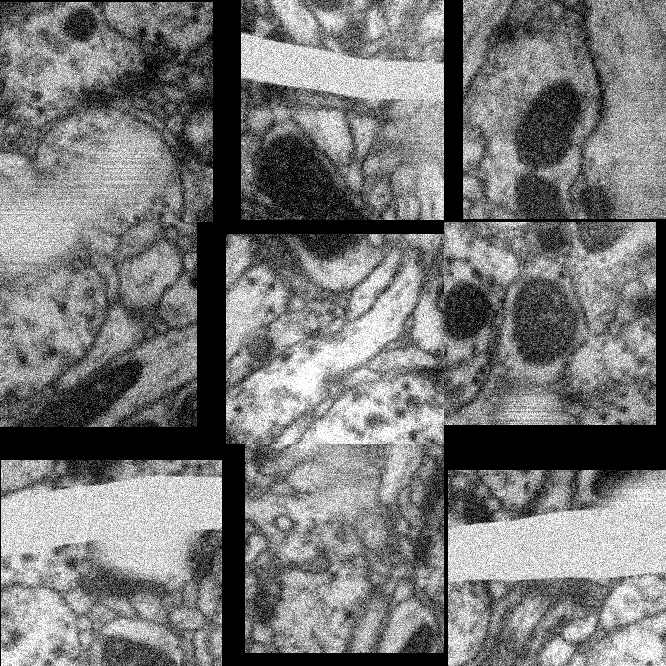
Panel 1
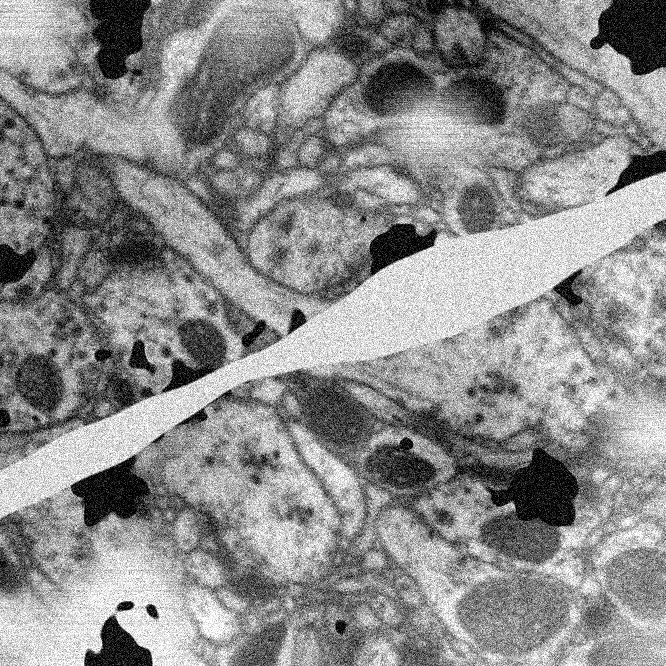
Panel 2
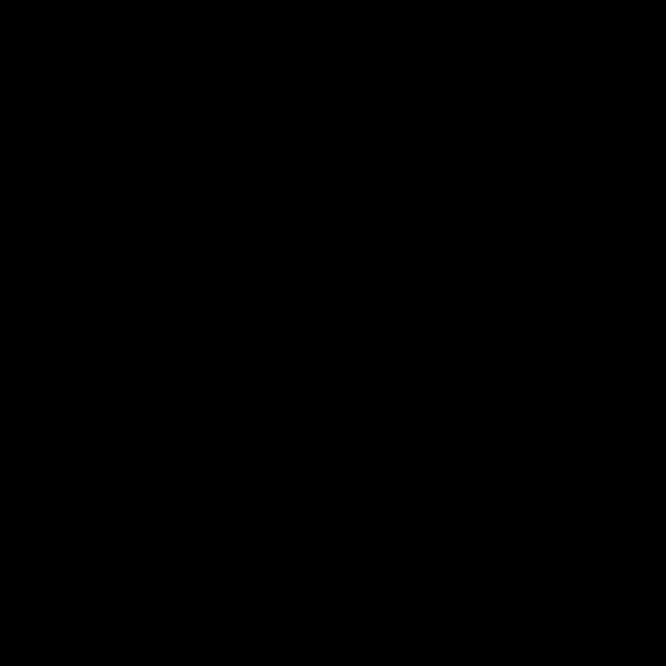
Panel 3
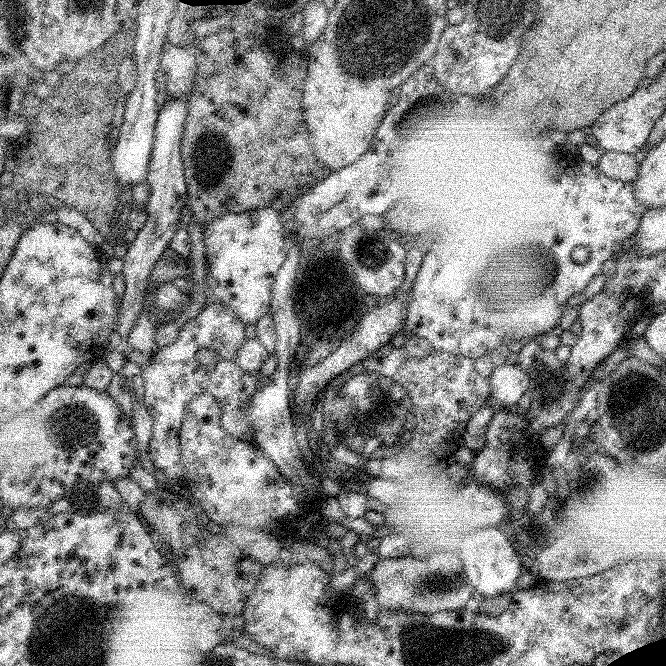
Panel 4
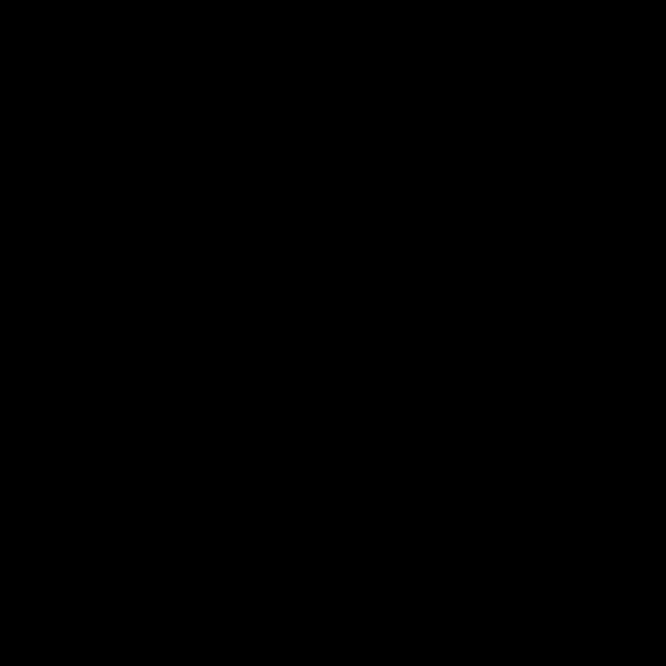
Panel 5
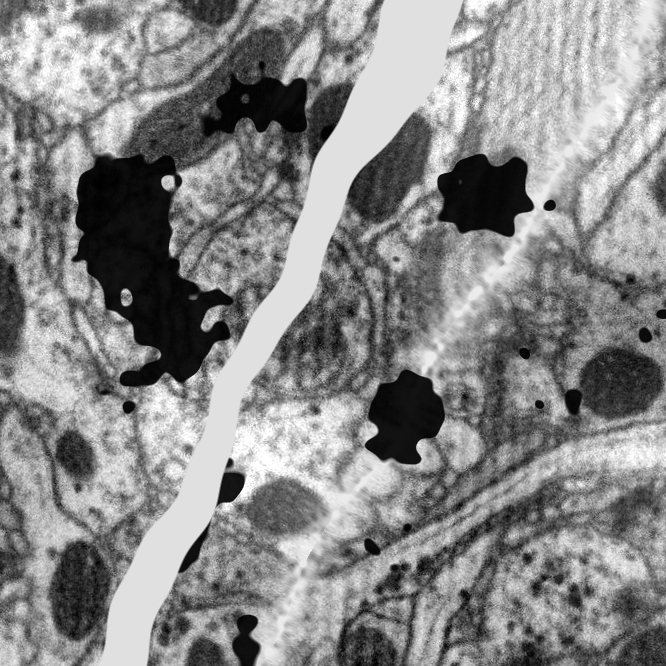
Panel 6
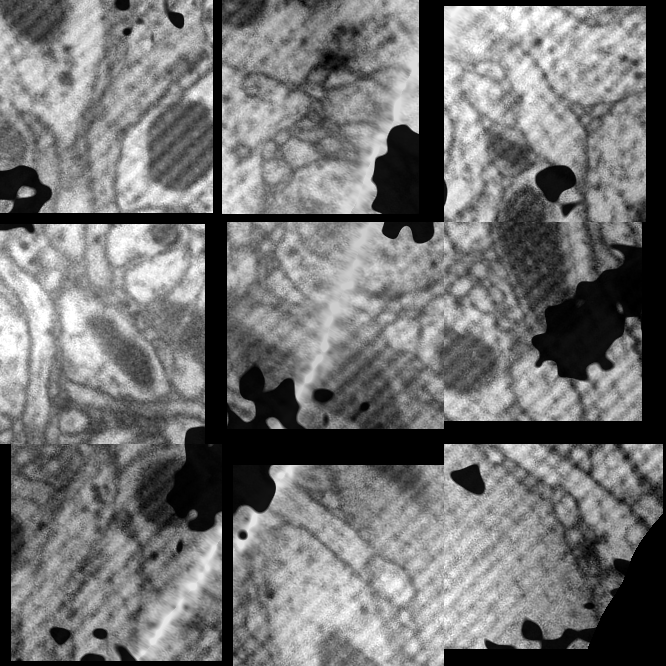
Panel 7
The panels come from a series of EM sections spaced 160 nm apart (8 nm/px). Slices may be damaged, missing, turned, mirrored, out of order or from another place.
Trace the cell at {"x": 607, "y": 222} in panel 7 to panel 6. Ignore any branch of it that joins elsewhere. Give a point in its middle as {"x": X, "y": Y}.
{"x": 167, "y": 27}

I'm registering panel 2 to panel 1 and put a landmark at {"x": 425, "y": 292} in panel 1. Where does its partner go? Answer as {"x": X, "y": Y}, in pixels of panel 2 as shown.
{"x": 145, "y": 219}

